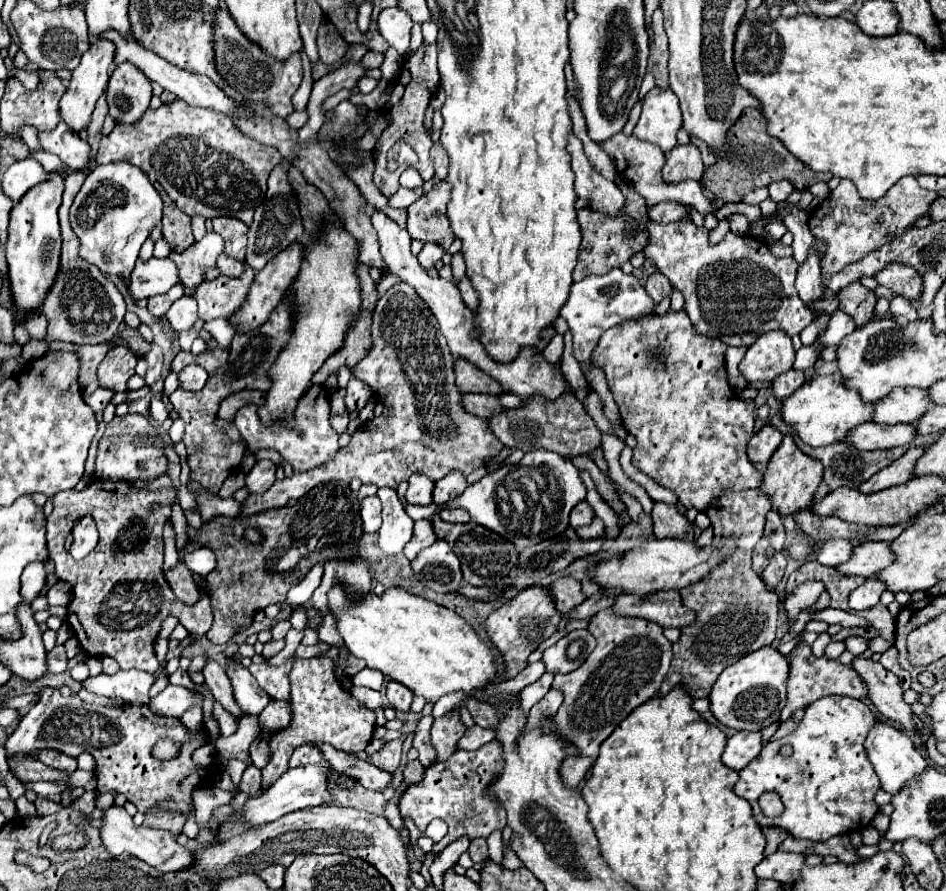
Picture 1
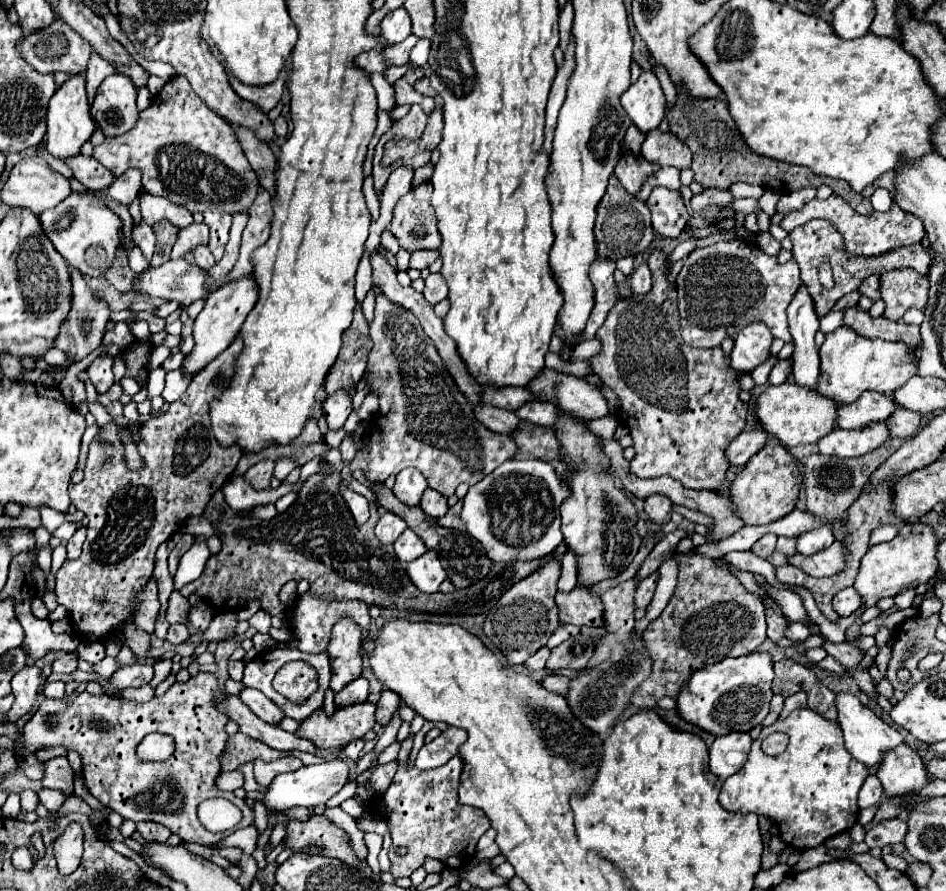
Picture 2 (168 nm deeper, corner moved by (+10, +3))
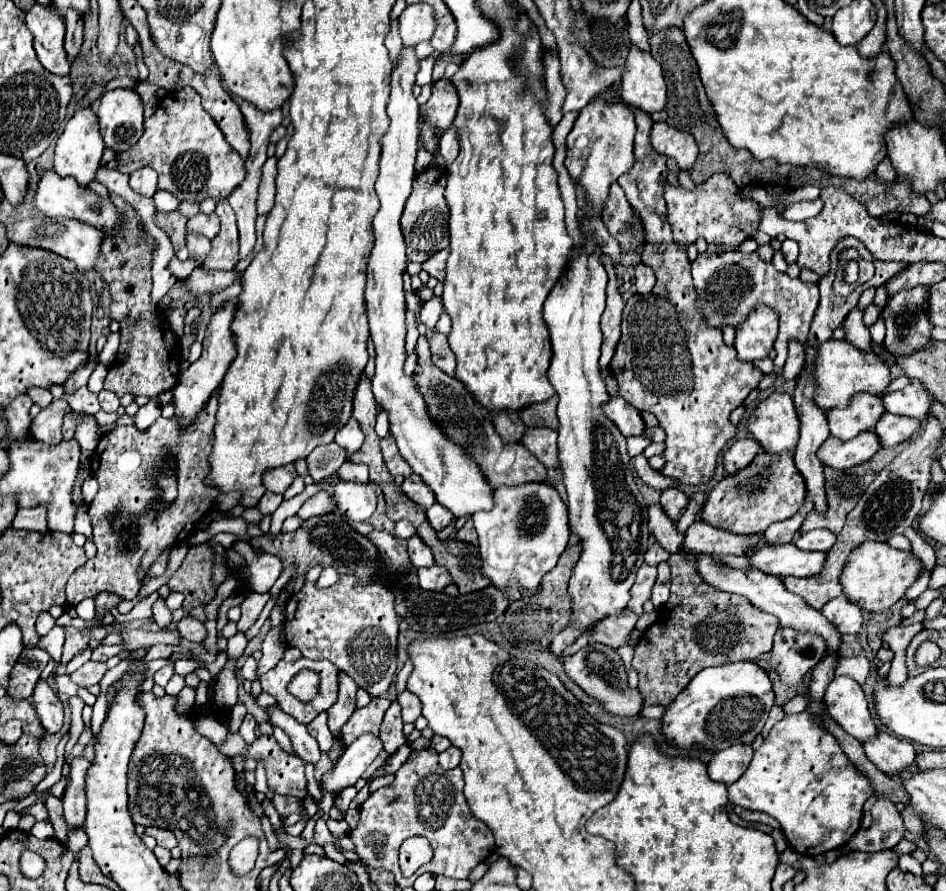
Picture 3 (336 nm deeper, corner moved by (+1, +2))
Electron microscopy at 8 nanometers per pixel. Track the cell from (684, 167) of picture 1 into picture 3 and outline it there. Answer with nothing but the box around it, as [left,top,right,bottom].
[651,123,699,169]

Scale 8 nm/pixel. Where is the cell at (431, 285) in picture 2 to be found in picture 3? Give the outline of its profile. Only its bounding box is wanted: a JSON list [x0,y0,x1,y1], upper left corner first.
[419,295,445,329]

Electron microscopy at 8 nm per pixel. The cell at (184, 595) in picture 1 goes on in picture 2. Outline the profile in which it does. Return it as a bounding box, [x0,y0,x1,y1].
[166,592,190,624]

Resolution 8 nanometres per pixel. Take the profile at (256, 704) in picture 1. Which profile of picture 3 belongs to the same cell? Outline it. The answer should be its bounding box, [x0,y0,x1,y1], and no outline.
[267,705,321,763]

